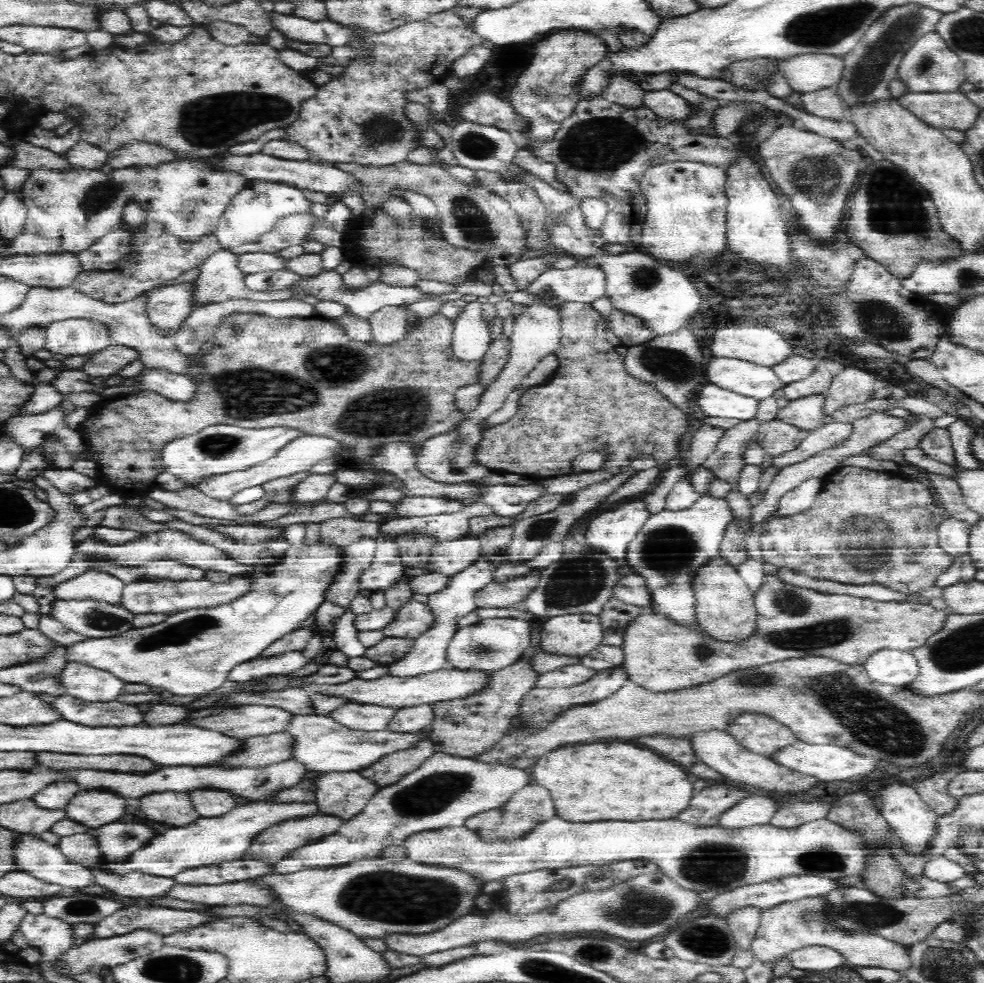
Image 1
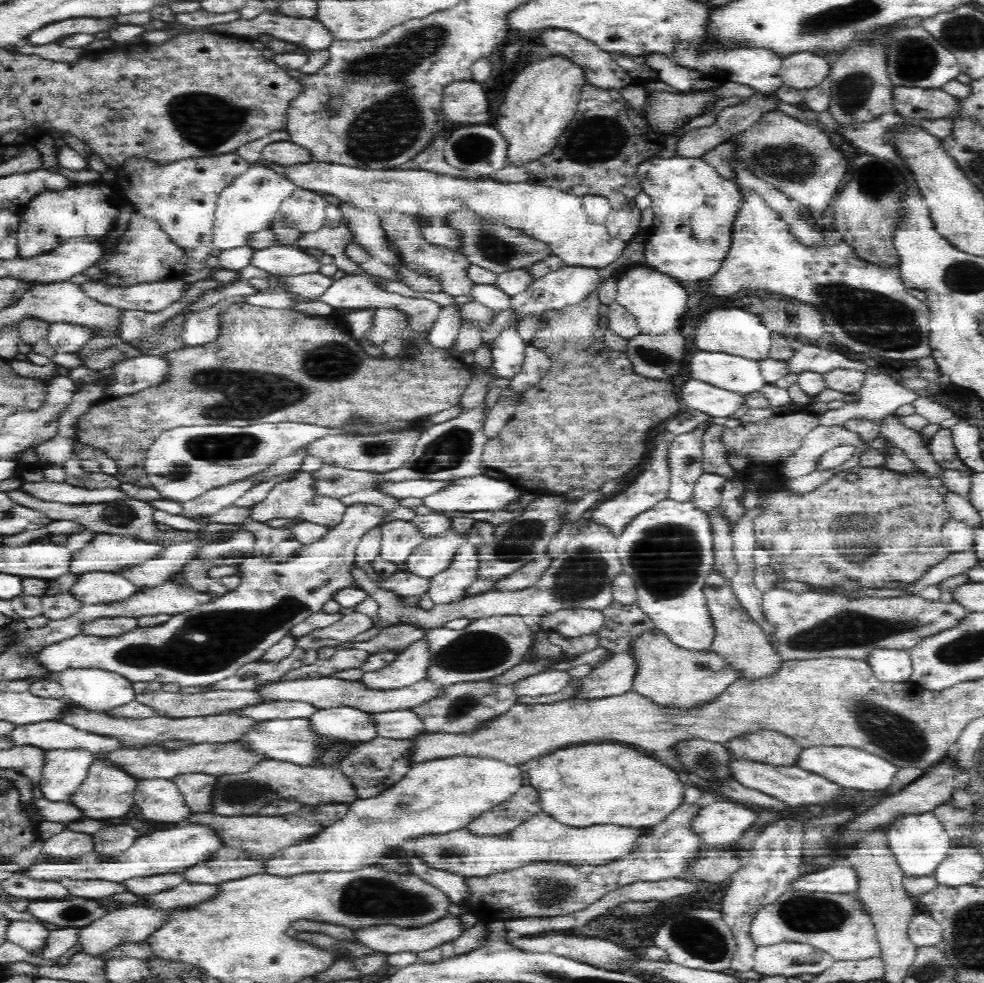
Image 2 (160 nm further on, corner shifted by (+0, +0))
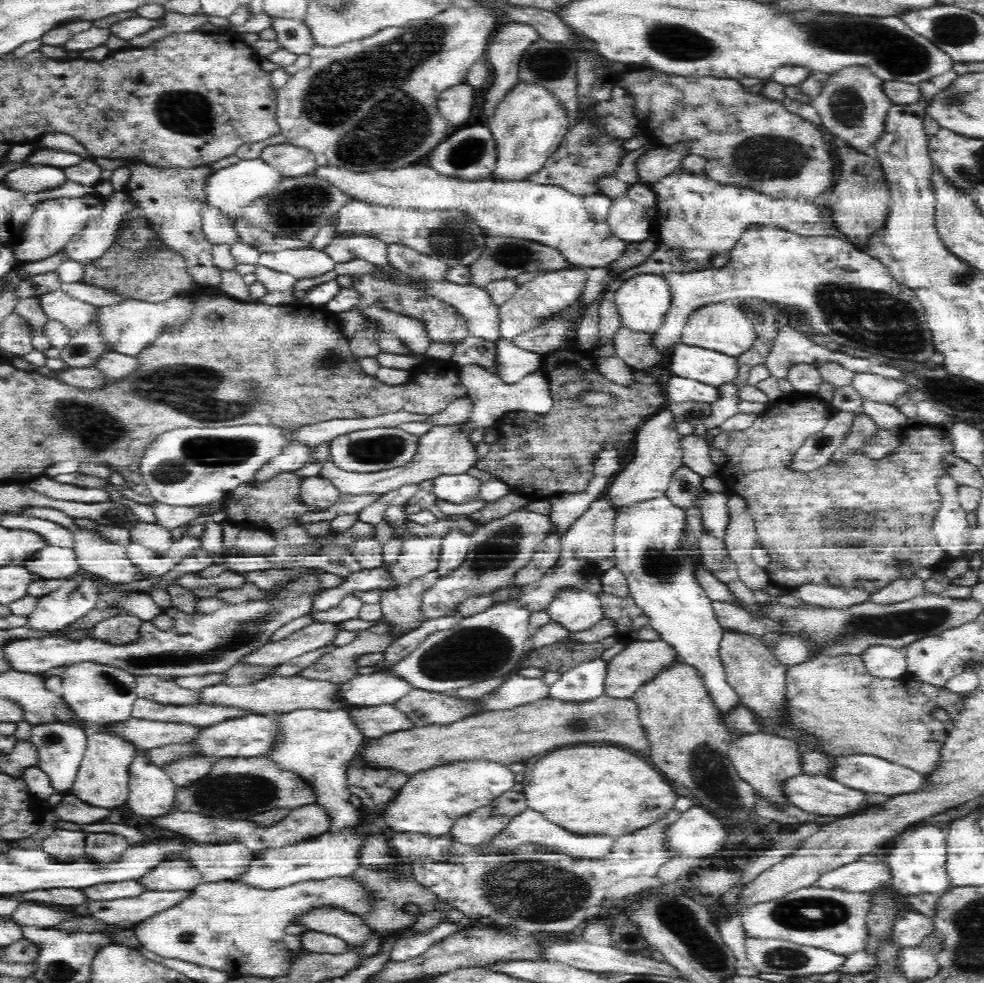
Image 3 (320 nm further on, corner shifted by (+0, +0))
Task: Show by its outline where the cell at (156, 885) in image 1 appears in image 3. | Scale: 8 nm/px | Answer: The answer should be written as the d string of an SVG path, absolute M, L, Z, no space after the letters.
M172 859L171 862L172 864L160 864L156 872L142 876L140 884L148 891L163 891L188 890L202 883L198 869L188 866L185 859Z

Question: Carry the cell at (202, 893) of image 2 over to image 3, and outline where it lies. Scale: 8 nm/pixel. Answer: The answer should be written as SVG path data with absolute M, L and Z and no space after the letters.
M163 890L142 892L136 898L110 900L110 902L90 902L90 914L109 924L134 924L141 922L168 908L178 906L190 898L192 890Z

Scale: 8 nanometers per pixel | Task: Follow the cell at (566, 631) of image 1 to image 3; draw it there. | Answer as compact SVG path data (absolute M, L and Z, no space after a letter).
M562 591L546 611L550 621L569 633L582 632L604 619L599 598L580 591Z

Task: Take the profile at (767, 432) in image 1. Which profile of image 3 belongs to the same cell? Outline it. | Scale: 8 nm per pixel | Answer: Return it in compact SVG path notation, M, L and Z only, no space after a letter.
M799 396L790 397L782 400L780 403L770 404L770 410L764 415L756 417L748 428L742 430L724 430L713 438L712 443L720 450L724 450L728 461L718 470L718 476L726 483L727 490L730 490L736 495L743 496L748 501L748 515L750 515L755 522L755 529L757 530L757 537L759 542L764 545L764 548L770 552L771 556L768 560L764 561L766 571L768 572L773 586L783 586L783 589L793 591L800 588L800 584L831 584L840 587L856 587L876 592L881 588L887 587L893 580L901 578L900 568L902 572L910 573L910 576L919 575L930 572L934 564L938 565L936 558L938 556L948 556L944 547L937 543L936 533L933 531L932 524L935 523L936 517L943 511L944 498L938 492L936 480L938 476L945 472L942 467L942 456L946 452L953 452L952 443L948 435L948 431L941 427L933 426L932 424L925 424L920 426L909 426L904 434L903 443L895 449L888 457L881 458L880 460L870 460L866 458L861 452L856 452L847 459L841 461L842 467L835 466L836 461L830 461L823 469L809 472L809 473L796 473L788 469L788 464L794 456L794 452L800 448L800 444L804 442L806 436L810 436L812 432L818 432L826 426L831 414L831 406L824 401L818 400L815 397Z

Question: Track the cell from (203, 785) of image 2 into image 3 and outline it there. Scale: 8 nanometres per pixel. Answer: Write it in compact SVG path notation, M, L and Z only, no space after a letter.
M186 758L166 768L165 774L178 789L195 786L196 783L208 778L212 772L214 760L211 758Z

